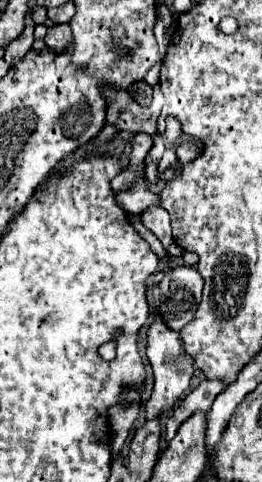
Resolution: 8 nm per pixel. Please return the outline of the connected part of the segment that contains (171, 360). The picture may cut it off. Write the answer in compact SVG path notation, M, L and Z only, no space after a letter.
M155 315L153 323L149 325L149 331L147 331L147 357L149 357L149 363L153 369L155 385L153 385L153 393L151 393L149 401L145 403L145 417L153 419L153 417L169 411L189 391L189 383L193 377L193 357L189 357L189 353L185 353L185 345L181 341L179 333L169 329L165 325L163 317L159 317L159 315Z

